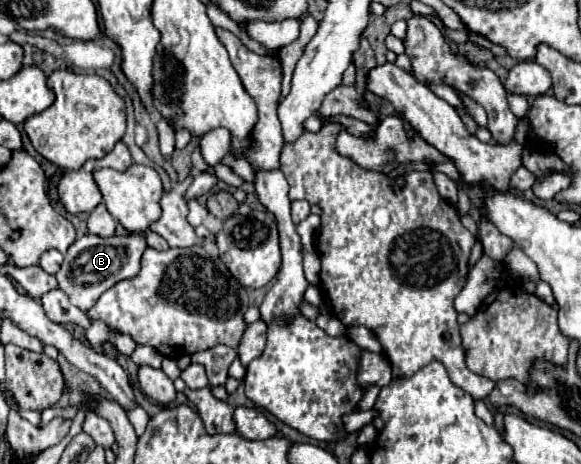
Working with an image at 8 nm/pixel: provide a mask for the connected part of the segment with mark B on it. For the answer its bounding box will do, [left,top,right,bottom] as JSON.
[56,234,146,312]

